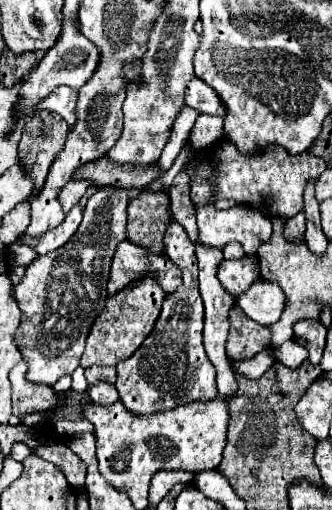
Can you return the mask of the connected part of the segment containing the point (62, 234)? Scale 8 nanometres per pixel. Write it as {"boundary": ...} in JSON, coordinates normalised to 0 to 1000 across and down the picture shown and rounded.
{"boundary":[[[232,400],[232,404],[220,404],[220,412],[208,412],[196,431],[172,447],[142,451],[136,459],[123,459],[123,467],[81,467],[81,459],[69,459],[69,467],[51,467],[51,478],[81,478],[111,498],[148,498],[148,494],[184,486],[226,459],[232,443],[244,439],[247,425],[250,412]]]}

